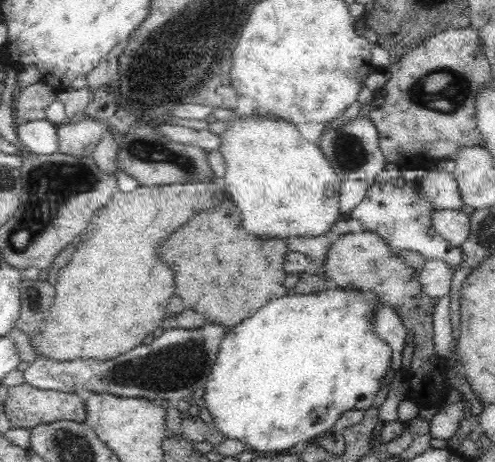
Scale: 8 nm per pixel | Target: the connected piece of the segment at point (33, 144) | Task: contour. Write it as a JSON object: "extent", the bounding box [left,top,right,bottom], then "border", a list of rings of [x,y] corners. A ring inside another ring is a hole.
{"extent":[16,120,58,155],"border":[[[32,120],[22,122],[16,126],[16,134],[24,148],[36,155],[54,154],[58,148],[58,135],[56,125],[46,120]]]}

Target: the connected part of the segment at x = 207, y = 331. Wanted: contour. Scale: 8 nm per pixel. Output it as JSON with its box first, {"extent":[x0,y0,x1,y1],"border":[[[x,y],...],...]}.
{"extent":[23,323,228,404],"border":[[[206,323],[196,330],[186,330],[180,327],[165,329],[161,336],[155,338],[151,344],[136,346],[128,352],[122,352],[114,358],[98,360],[97,358],[74,358],[74,360],[54,360],[47,356],[39,356],[23,372],[25,382],[40,390],[57,390],[63,393],[76,394],[77,389],[89,390],[94,394],[108,393],[122,398],[145,398],[149,401],[165,404],[171,400],[186,399],[194,390],[202,388],[216,360],[218,344],[224,338],[228,329],[215,323]]]}

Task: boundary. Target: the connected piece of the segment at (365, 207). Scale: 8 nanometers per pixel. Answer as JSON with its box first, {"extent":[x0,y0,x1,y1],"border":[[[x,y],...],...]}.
{"extent":[347,178,464,269],"border":[[[398,178],[398,180],[387,181],[383,184],[378,182],[370,186],[364,200],[352,210],[352,213],[350,213],[347,218],[362,222],[364,231],[376,233],[376,235],[382,237],[391,248],[416,252],[420,254],[422,258],[425,258],[425,260],[432,260],[432,258],[443,260],[455,269],[456,266],[460,264],[460,261],[463,260],[464,255],[460,247],[452,246],[452,244],[448,243],[440,234],[436,233],[436,229],[432,226],[431,221],[434,212],[435,209],[432,207],[430,200],[427,200],[424,193],[422,193],[419,184],[405,182],[403,179]]]}

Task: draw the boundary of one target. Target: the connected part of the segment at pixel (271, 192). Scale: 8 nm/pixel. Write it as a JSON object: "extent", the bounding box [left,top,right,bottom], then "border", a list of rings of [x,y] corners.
{"extent":[219,111,345,240],"border":[[[249,111],[241,119],[227,122],[227,130],[221,134],[219,151],[225,158],[223,176],[226,193],[231,204],[240,212],[244,230],[266,240],[288,238],[320,238],[331,235],[332,224],[345,215],[339,208],[342,180],[336,175],[330,161],[321,148],[310,143],[290,122],[256,115]]]}

